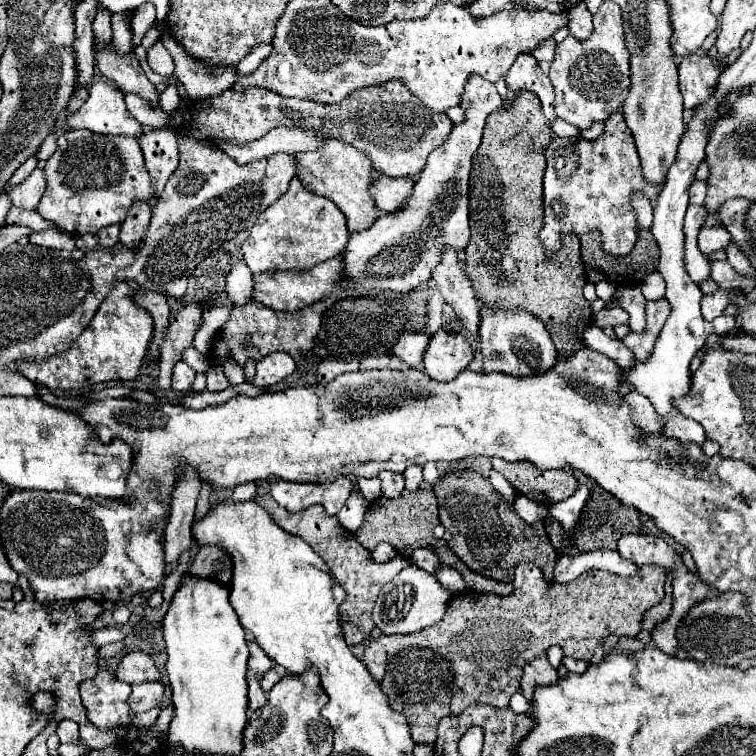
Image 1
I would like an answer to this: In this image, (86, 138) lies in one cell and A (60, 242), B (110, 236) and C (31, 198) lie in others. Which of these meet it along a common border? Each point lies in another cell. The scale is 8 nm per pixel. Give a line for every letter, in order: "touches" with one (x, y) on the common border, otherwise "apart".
A: touches (66, 231)
B: touches (108, 225)
C: touches (45, 188)

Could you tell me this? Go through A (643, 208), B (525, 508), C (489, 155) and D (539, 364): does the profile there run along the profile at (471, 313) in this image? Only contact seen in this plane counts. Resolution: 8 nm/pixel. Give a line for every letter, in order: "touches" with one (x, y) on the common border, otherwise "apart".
A: apart
B: apart
C: touches (471, 283)
D: touches (479, 320)

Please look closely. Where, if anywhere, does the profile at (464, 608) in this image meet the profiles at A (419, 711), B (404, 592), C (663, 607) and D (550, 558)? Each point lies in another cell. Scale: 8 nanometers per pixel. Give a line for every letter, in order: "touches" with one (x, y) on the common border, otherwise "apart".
A: touches (433, 651)
B: touches (421, 628)
C: touches (655, 604)
D: touches (532, 564)

